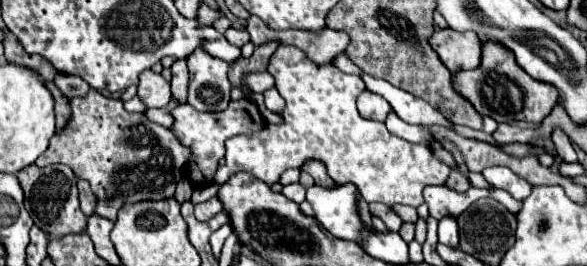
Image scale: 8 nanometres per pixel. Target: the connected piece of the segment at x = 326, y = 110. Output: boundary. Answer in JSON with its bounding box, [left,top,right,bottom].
[215,45,451,207]

